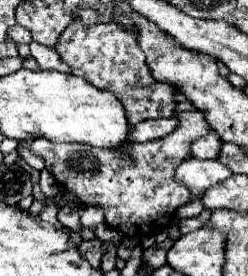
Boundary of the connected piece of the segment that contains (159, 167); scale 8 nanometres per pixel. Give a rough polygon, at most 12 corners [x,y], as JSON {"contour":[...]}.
{"contour":[[203,113],[125,151],[31,141],[81,203],[123,235],[191,201],[175,169],[213,133]]}

